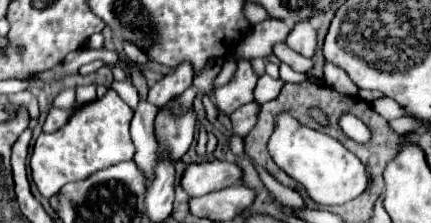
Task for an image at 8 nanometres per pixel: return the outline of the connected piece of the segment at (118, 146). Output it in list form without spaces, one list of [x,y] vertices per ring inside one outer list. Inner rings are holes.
[[[108,90],[104,98],[76,108],[70,120],[60,130],[52,134],[40,134],[30,160],[32,178],[40,194],[52,198],[68,182],[84,180],[102,168],[108,168],[124,160],[132,160],[134,142],[130,138],[130,120],[130,106],[124,104],[114,90]]]

